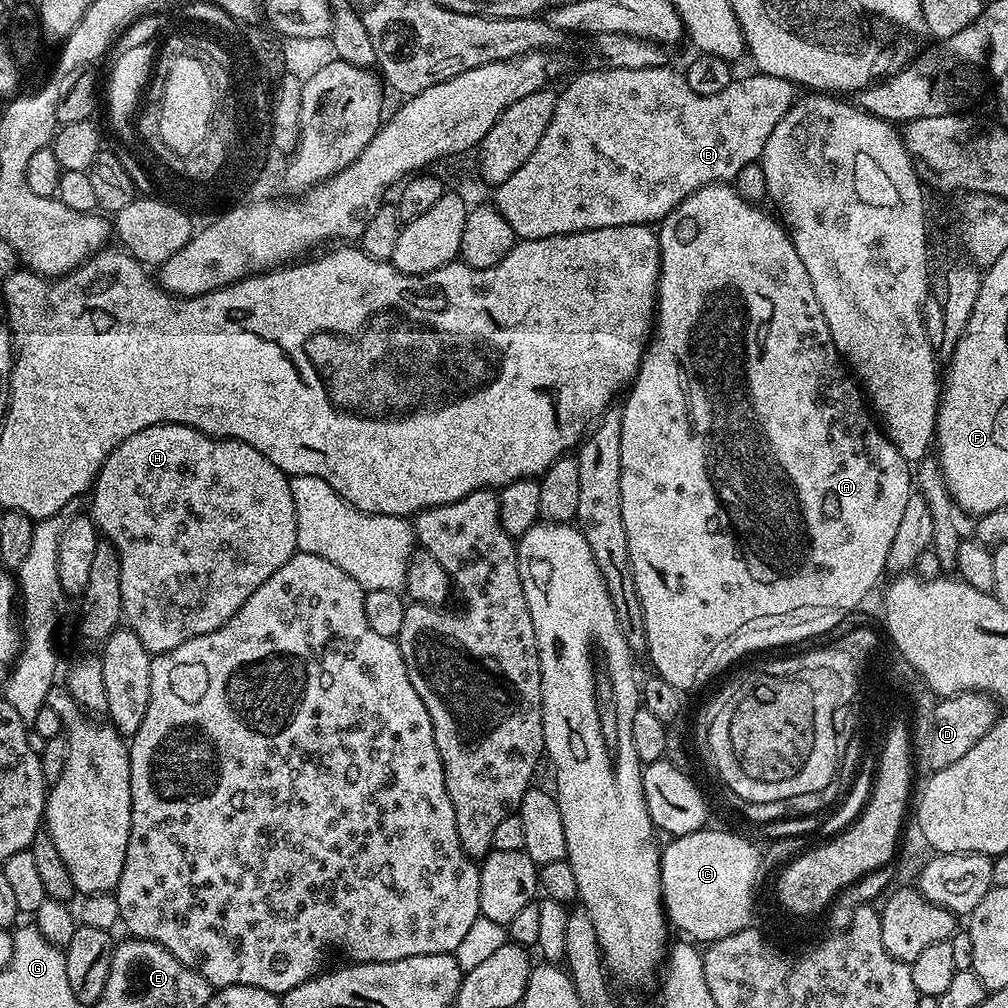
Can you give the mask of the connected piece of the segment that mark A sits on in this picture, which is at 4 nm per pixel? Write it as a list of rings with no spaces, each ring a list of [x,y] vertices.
[[[725,182],[725,183],[722,183],[722,184],[714,184],[714,183],[710,183],[710,184],[708,184],[708,185],[707,185],[707,186],[705,186],[705,187],[704,187],[704,188],[700,188],[700,189],[699,189],[699,190],[698,190],[698,191],[696,191],[696,192],[695,192],[695,193],[694,193],[694,194],[690,194],[690,195],[689,195],[689,196],[688,196],[688,197],[687,197],[687,198],[686,198],[686,199],[684,199],[684,201],[682,201],[682,203],[681,203],[681,204],[679,204],[679,205],[678,205],[678,206],[677,206],[677,207],[676,207],[676,208],[675,208],[675,209],[674,209],[674,211],[673,211],[673,212],[672,212],[672,213],[670,213],[670,214],[669,214],[669,216],[666,216],[666,217],[664,217],[664,219],[663,219],[663,220],[661,220],[661,221],[659,221],[659,224],[658,224],[658,235],[659,235],[659,238],[660,238],[660,277],[659,277],[659,278],[658,278],[658,282],[657,282],[657,283],[656,283],[656,310],[655,310],[655,313],[654,313],[654,331],[653,331],[653,333],[652,333],[652,335],[651,335],[651,337],[650,337],[650,339],[649,339],[649,341],[648,341],[648,347],[647,347],[647,349],[646,349],[646,351],[645,351],[645,353],[644,353],[644,357],[643,357],[643,358],[642,358],[642,362],[641,362],[641,363],[640,363],[640,369],[639,369],[639,370],[637,370],[637,372],[636,372],[636,378],[635,378],[635,380],[633,380],[633,381],[632,381],[632,383],[631,383],[631,385],[630,385],[630,387],[629,387],[629,388],[628,388],[628,389],[627,389],[627,392],[626,392],[626,397],[627,397],[627,396],[628,396],[628,401],[626,401],[626,402],[625,402],[625,404],[624,404],[624,413],[622,413],[622,414],[621,414],[621,416],[620,416],[620,424],[619,424],[619,423],[618,423],[618,431],[619,431],[619,434],[620,434],[620,449],[621,449],[621,450],[622,450],[622,466],[621,466],[621,467],[620,467],[620,494],[621,494],[621,496],[622,496],[622,526],[624,526],[624,527],[625,527],[625,528],[626,528],[626,538],[627,538],[627,539],[628,539],[628,549],[629,549],[629,550],[630,550],[630,566],[631,566],[631,567],[632,567],[632,573],[633,573],[633,574],[634,574],[634,586],[635,586],[635,587],[636,587],[636,593],[637,593],[637,594],[638,594],[638,602],[639,602],[639,603],[640,603],[640,609],[641,609],[641,610],[642,610],[642,618],[643,618],[643,619],[644,619],[644,629],[645,629],[645,630],[646,630],[646,642],[647,642],[647,643],[648,643],[648,650],[647,650],[647,653],[646,653],[646,656],[647,656],[647,659],[648,659],[648,658],[650,658],[650,659],[652,659],[652,664],[653,664],[653,666],[654,666],[654,667],[656,667],[656,668],[653,668],[653,669],[654,669],[654,672],[655,672],[655,675],[657,675],[657,676],[661,676],[661,677],[662,677],[662,678],[666,678],[666,682],[670,682],[670,686],[675,686],[675,685],[676,685],[676,684],[692,684],[692,676],[696,676],[696,664],[700,664],[700,660],[704,660],[704,652],[708,652],[708,648],[712,648],[712,644],[716,644],[716,640],[724,640],[724,636],[728,636],[728,632],[732,632],[732,628],[740,628],[740,624],[744,624],[744,620],[752,620],[752,619],[753,619],[753,618],[754,618],[754,617],[756,617],[756,616],[764,616],[764,612],[785,612],[785,611],[786,611],[786,609],[788,609],[788,608],[796,608],[796,604],[827,604],[827,605],[828,605],[828,604],[852,604],[852,605],[853,605],[853,606],[854,606],[854,607],[855,607],[855,608],[856,608],[856,609],[859,609],[859,608],[860,608],[860,607],[861,607],[861,605],[863,605],[863,600],[864,600],[864,599],[866,599],[866,598],[867,598],[867,596],[868,596],[868,591],[870,591],[870,590],[871,590],[871,588],[872,588],[872,587],[874,587],[874,586],[875,586],[875,584],[876,584],[876,583],[878,583],[878,582],[879,582],[879,580],[880,580],[880,575],[882,575],[882,574],[883,574],[883,575],[885,575],[885,572],[886,572],[886,569],[887,569],[887,567],[888,567],[888,555],[889,555],[889,554],[890,554],[890,542],[894,542],[894,534],[895,534],[895,533],[896,533],[896,532],[897,532],[897,531],[898,531],[898,525],[900,525],[900,523],[902,523],[902,514],[903,514],[903,512],[905,512],[905,510],[906,510],[906,502],[910,502],[910,498],[911,498],[911,497],[912,497],[912,495],[914,495],[914,472],[913,472],[913,469],[912,469],[912,468],[911,468],[911,467],[910,467],[910,461],[908,461],[908,460],[907,460],[907,458],[906,458],[906,457],[905,457],[905,456],[903,456],[903,454],[902,454],[902,453],[900,453],[900,452],[899,452],[899,451],[898,451],[898,449],[896,449],[896,448],[895,448],[895,446],[893,446],[893,444],[891,444],[891,443],[890,443],[890,441],[888,441],[888,437],[887,437],[887,436],[885,436],[885,435],[884,435],[884,433],[883,433],[883,431],[881,431],[881,429],[880,429],[880,428],[879,428],[879,427],[878,427],[878,424],[877,424],[877,421],[876,421],[876,420],[875,420],[875,419],[874,419],[874,416],[873,416],[873,413],[872,413],[872,412],[871,412],[871,411],[870,411],[870,408],[869,408],[869,405],[868,405],[868,404],[867,404],[867,403],[866,403],[866,400],[865,400],[865,397],[864,397],[864,396],[863,396],[863,395],[862,395],[862,389],[861,389],[861,387],[860,387],[860,385],[859,385],[859,383],[857,383],[857,381],[856,381],[856,380],[855,380],[855,379],[853,379],[853,377],[852,377],[852,376],[851,376],[851,375],[850,375],[850,372],[849,372],[849,369],[848,369],[848,368],[847,368],[847,367],[846,367],[846,365],[845,365],[845,363],[844,363],[844,361],[843,361],[843,359],[842,359],[842,357],[841,357],[841,354],[840,354],[840,352],[839,352],[839,351],[838,351],[838,349],[836,349],[836,347],[835,347],[835,346],[834,346],[834,338],[830,338],[830,326],[826,326],[826,314],[822,314],[822,306],[818,306],[818,294],[814,294],[814,286],[810,286],[810,274],[806,274],[806,266],[802,266],[802,258],[798,258],[798,250],[797,250],[797,249],[796,249],[796,248],[795,248],[795,246],[794,246],[794,245],[792,245],[792,237],[791,237],[791,235],[789,235],[789,233],[788,233],[788,232],[787,232],[787,231],[786,231],[786,228],[785,228],[785,225],[784,225],[784,224],[783,224],[783,223],[781,223],[781,221],[780,221],[780,220],[779,220],[779,219],[777,219],[777,217],[776,217],[776,216],[775,216],[775,215],[772,215],[772,216],[767,216],[767,214],[766,214],[766,213],[764,213],[764,212],[763,212],[763,210],[762,210],[762,209],[760,209],[760,206],[757,206],[757,205],[756,205],[756,204],[755,204],[755,203],[753,203],[753,201],[750,201],[750,200],[748,200],[748,199],[747,199],[747,198],[746,198],[746,197],[744,197],[744,196],[741,196],[741,195],[740,195],[740,193],[739,193],[739,192],[737,192],[737,191],[736,191],[736,189],[735,189],[735,187],[733,187],[733,185],[732,185],[732,184],[731,184],[731,183],[728,183],[728,182]]]

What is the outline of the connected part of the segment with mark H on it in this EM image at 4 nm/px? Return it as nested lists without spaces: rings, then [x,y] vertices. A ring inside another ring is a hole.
[[[155,424],[146,430],[138,430],[126,442],[119,444],[100,467],[100,474],[94,481],[92,509],[90,515],[96,524],[99,535],[111,544],[120,559],[120,585],[122,602],[120,610],[123,623],[136,635],[138,642],[146,646],[149,654],[169,652],[190,638],[210,634],[218,630],[239,608],[246,598],[274,574],[297,551],[296,546],[296,507],[290,494],[289,477],[274,462],[270,462],[254,446],[240,440],[222,440],[205,435],[197,428],[187,428],[181,424]]]

